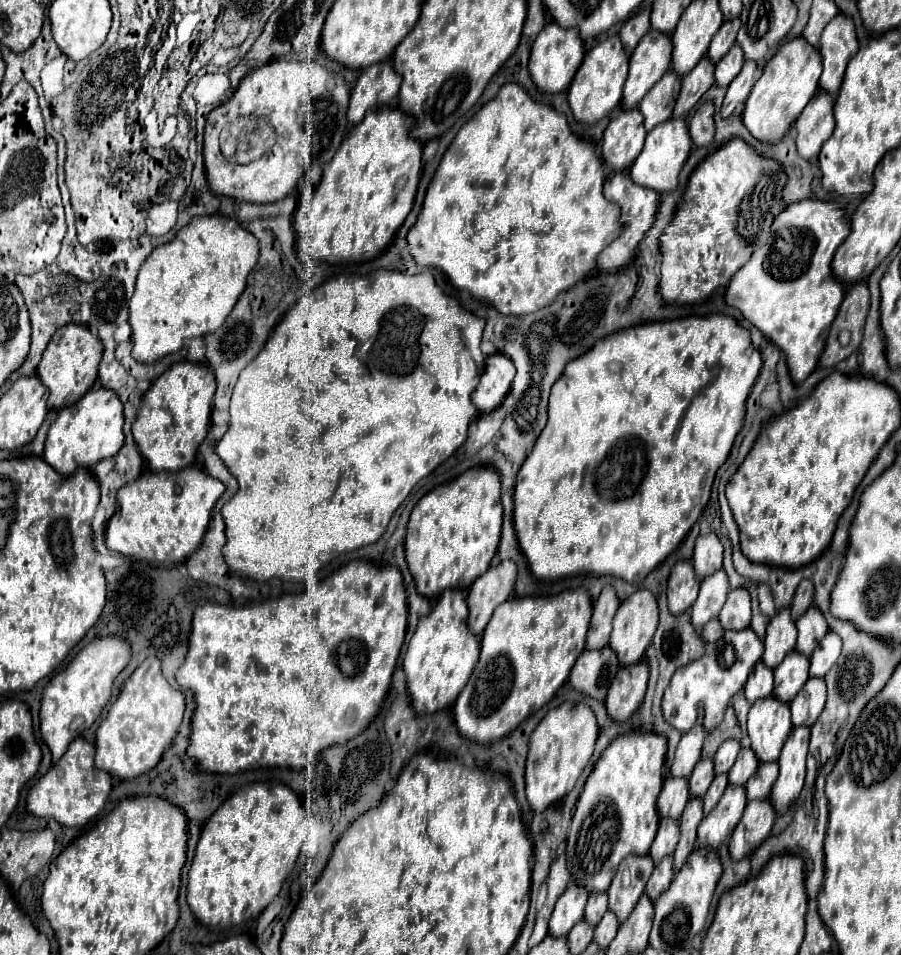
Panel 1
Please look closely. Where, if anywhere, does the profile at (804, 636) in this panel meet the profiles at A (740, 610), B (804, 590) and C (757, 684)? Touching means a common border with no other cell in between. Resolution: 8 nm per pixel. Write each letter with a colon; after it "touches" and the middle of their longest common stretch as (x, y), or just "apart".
A: apart
B: touches (805, 612)
C: apart

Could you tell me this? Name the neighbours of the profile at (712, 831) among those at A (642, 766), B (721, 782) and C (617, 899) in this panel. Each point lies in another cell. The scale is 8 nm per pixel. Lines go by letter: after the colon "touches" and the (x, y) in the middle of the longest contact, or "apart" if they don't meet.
A: apart
B: touches (717, 802)
C: apart

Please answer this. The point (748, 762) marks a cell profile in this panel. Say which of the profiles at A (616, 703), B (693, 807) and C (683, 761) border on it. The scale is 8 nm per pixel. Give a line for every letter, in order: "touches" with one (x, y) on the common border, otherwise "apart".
A: apart
B: apart
C: apart

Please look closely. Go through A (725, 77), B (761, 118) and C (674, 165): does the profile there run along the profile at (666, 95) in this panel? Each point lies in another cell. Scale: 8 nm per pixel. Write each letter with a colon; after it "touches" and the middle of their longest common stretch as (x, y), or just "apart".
A: apart
B: apart
C: touches (659, 123)

